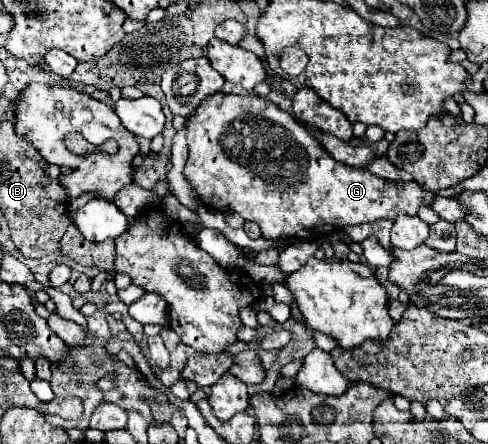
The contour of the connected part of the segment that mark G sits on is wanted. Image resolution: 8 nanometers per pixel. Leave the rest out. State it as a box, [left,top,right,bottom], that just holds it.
[184,93,436,239]

